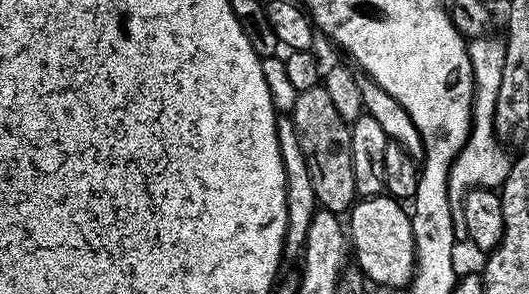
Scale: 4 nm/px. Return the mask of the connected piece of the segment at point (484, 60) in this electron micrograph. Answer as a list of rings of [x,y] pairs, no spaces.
[[[483,34],[469,41],[470,61],[474,71],[474,109],[470,115],[470,136],[460,154],[452,162],[448,174],[448,202],[452,208],[455,237],[465,237],[464,198],[473,188],[501,189],[508,178],[512,156],[496,138],[494,119],[496,118],[496,94],[500,91],[500,77],[504,75],[506,45],[491,34]]]

